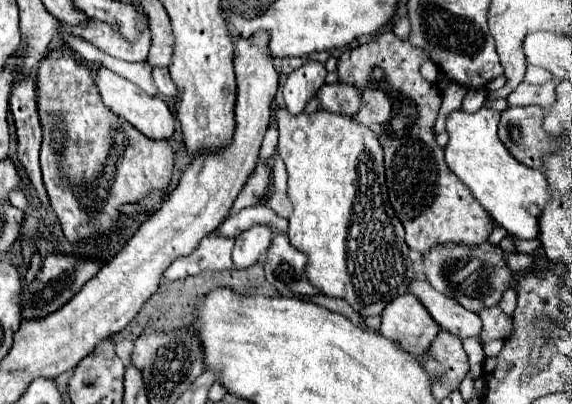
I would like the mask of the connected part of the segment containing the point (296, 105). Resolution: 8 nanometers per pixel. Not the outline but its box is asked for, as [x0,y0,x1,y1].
[282,61,328,113]

